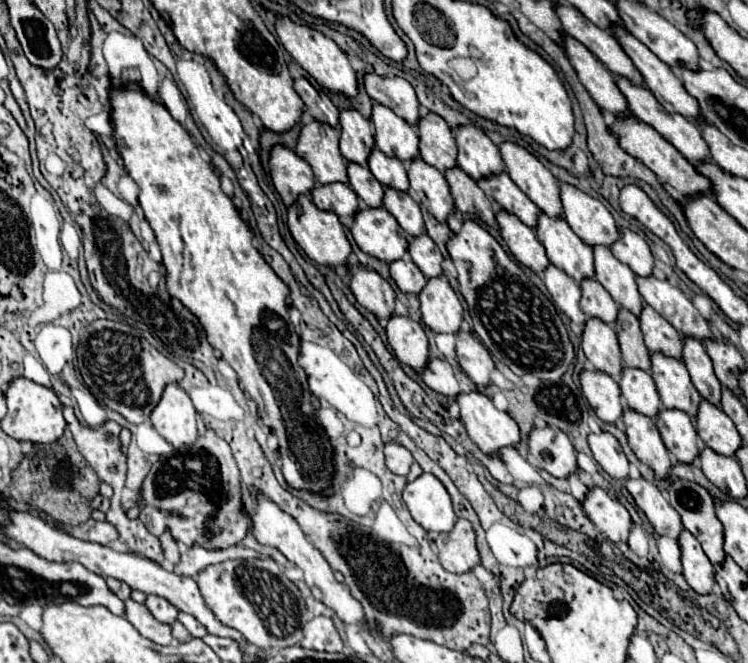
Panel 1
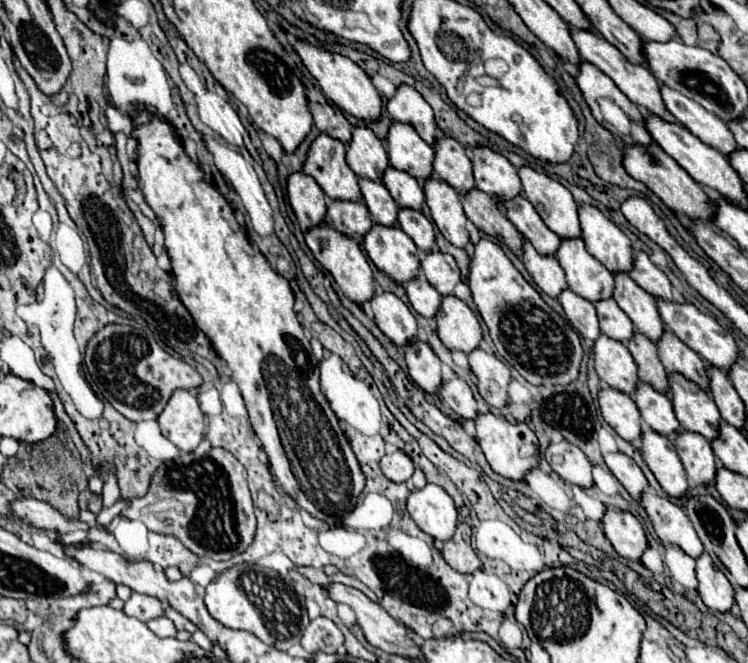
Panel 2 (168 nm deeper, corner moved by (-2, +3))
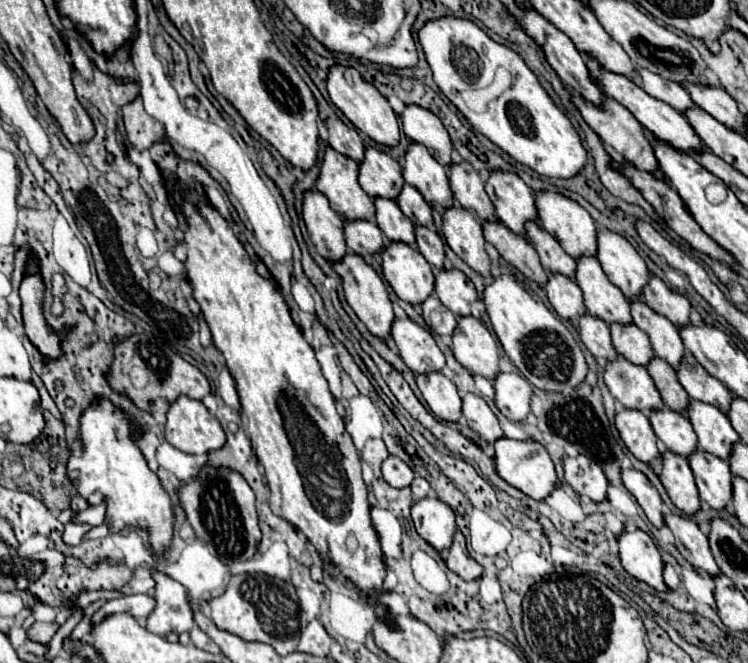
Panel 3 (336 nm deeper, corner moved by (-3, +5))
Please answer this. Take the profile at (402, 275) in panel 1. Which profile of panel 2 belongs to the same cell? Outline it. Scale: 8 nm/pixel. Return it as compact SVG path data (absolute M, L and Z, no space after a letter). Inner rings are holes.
M419 276L417 280L411 280L407 286L407 296L411 306L417 314L423 318L435 318L441 306L441 294L425 280L425 276Z

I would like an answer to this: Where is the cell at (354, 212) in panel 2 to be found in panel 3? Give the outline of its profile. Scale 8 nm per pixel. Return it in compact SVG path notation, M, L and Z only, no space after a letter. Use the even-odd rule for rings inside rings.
M344 220L344 238L348 248L360 256L366 252L380 252L384 248L382 230L370 220Z

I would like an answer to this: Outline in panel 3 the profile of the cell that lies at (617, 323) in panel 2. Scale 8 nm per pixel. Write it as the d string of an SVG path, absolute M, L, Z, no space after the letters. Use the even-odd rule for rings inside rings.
M612 322L610 334L612 334L614 348L618 350L620 356L624 356L630 362L640 364L640 366L646 366L652 360L654 350L650 346L650 340L648 340L646 332L642 332L634 322L630 322L626 326L622 326L620 322Z

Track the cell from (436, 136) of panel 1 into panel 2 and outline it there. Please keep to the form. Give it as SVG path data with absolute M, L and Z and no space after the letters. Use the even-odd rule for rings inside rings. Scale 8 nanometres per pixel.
M441 136L435 144L435 172L437 176L447 182L449 186L453 186L459 194L467 194L469 190L475 188L475 180L473 180L473 170L471 170L471 160L467 158L465 148L449 138L449 136Z

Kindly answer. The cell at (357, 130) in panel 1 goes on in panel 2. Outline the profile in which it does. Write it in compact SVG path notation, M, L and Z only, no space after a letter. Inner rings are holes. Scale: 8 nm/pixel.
M355 128L347 150L347 164L359 178L381 182L389 158L383 142L369 128Z

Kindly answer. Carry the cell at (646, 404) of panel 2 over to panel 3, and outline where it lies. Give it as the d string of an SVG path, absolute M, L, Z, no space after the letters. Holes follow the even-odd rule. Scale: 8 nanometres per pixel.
M670 408L650 410L648 420L654 428L654 434L668 450L682 456L690 456L696 450L696 434L686 412L676 412Z

